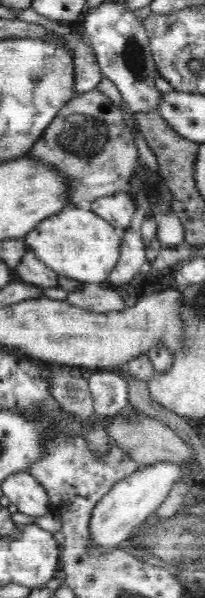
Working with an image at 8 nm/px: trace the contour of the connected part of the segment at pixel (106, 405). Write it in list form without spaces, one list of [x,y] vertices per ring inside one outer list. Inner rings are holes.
[[[116,370],[93,371],[87,382],[98,417],[120,414],[129,405],[128,382]]]

